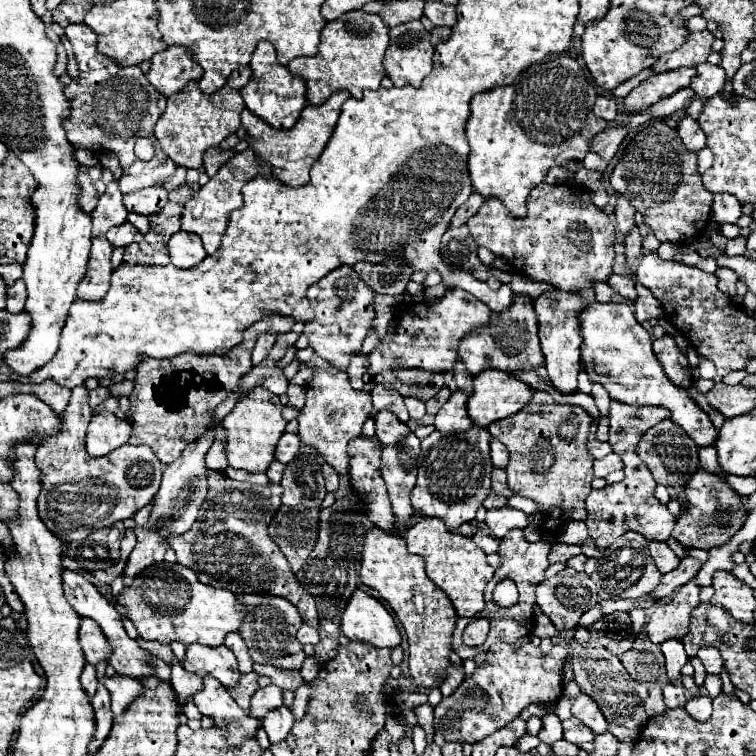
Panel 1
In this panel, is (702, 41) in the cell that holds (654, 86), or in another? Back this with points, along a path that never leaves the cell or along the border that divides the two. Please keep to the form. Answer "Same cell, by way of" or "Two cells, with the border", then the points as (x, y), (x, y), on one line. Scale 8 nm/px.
Two cells, with the border (655, 73), (662, 73), (665, 71), (672, 71), (673, 69), (680, 68), (694, 68)

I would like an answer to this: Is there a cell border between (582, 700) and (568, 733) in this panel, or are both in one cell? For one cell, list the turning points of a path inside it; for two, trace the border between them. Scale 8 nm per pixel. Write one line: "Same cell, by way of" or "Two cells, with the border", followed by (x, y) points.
Two cells, with the border (573, 716), (579, 719), (579, 721), (582, 721), (585, 725), (587, 725), (587, 727), (591, 729), (591, 731), (596, 736)

